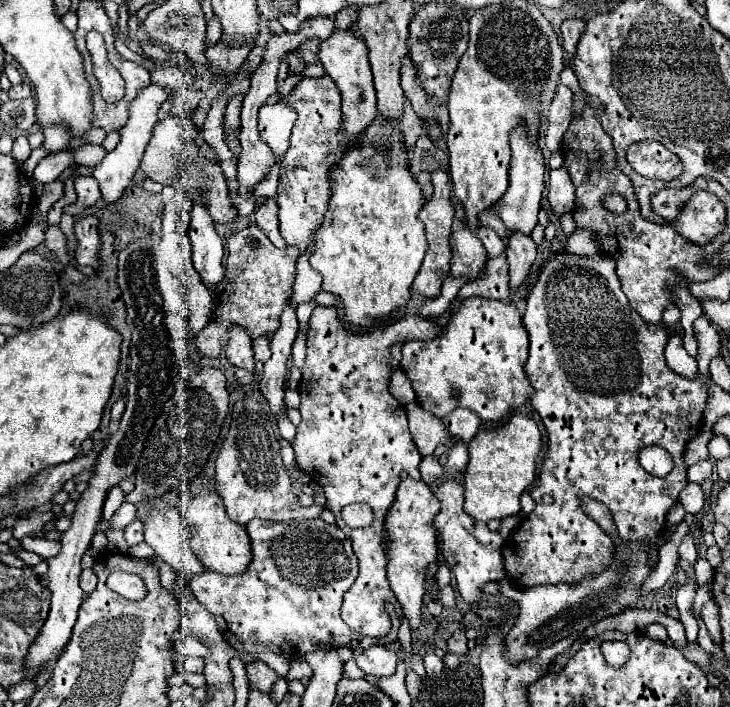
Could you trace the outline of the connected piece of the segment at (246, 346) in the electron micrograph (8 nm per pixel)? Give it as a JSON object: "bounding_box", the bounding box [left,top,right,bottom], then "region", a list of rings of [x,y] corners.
{"bounding_box":[224,326,254,372],"region":[[[238,326],[230,328],[230,340],[224,348],[224,354],[228,362],[236,368],[244,368],[248,372],[254,372],[254,354],[252,354],[252,338]]]}

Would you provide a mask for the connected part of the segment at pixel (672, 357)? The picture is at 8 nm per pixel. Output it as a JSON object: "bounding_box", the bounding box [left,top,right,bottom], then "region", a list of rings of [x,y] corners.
{"bounding_box":[664,334,698,378],"region":[[[672,334],[668,344],[666,344],[666,350],[664,350],[664,356],[668,360],[668,366],[680,374],[680,376],[686,376],[686,378],[694,378],[698,374],[698,368],[696,368],[696,360],[684,350],[684,344],[682,344],[682,336],[680,334]]]}

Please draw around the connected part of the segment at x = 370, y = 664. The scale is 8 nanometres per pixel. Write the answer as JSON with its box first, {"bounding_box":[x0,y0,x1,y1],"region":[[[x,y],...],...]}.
{"bounding_box":[356,646,398,678],"region":[[[386,646],[368,648],[368,650],[364,650],[364,654],[360,654],[356,658],[356,664],[366,674],[374,674],[378,678],[392,676],[396,672],[396,662],[398,662],[398,656],[394,652],[390,652]]]}

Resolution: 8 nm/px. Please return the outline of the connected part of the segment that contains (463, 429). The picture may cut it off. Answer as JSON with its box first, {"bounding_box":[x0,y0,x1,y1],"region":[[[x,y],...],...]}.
{"bounding_box":[442,408,482,440],"region":[[[456,408],[450,416],[444,416],[442,422],[446,424],[446,428],[448,428],[454,436],[458,436],[458,438],[462,438],[462,440],[470,440],[472,434],[478,432],[478,428],[480,428],[480,424],[482,424],[482,420],[480,420],[474,412],[466,410],[466,408]]]}

